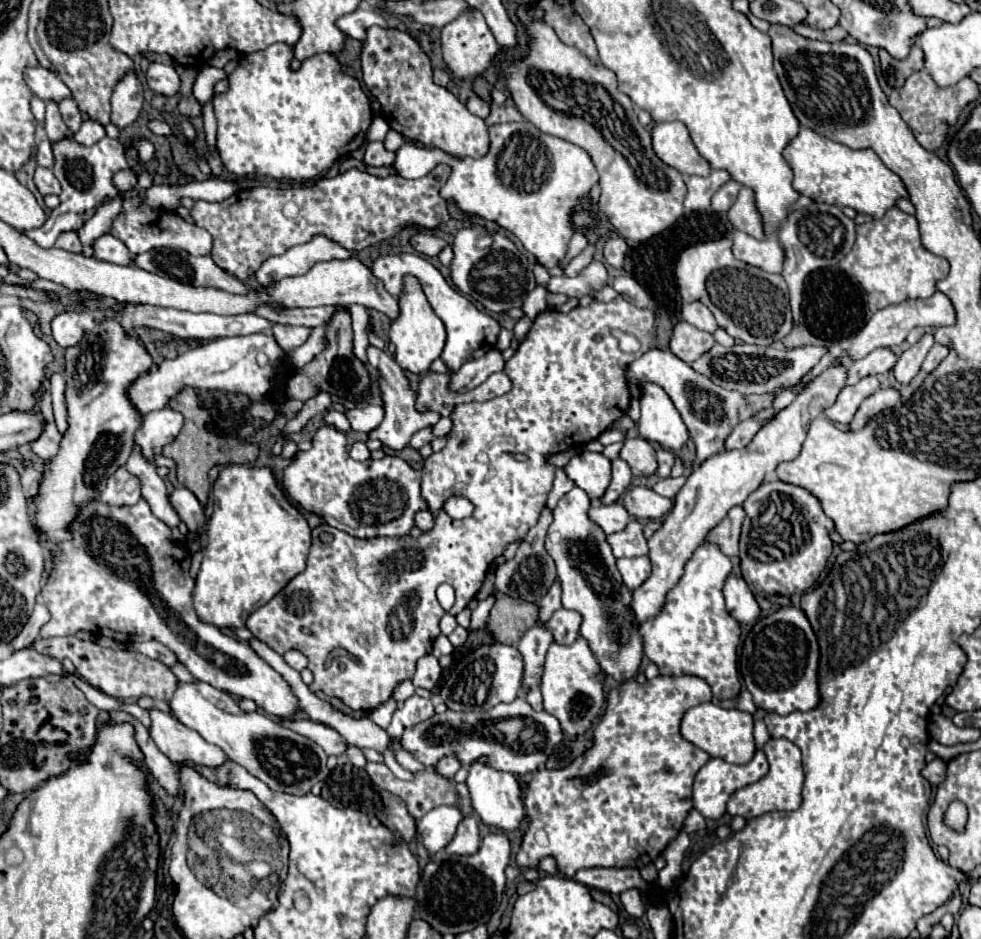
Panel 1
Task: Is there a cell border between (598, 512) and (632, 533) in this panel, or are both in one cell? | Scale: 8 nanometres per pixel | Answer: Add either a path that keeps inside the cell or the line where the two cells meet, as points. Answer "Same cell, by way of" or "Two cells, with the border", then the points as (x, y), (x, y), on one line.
Two cells, with the border (607, 536), (623, 530), (631, 518)

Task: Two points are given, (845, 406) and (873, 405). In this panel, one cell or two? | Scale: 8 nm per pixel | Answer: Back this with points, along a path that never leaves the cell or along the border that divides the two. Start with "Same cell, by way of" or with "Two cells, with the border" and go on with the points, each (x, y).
Two cells, with the border (849, 425), (863, 400), (866, 400), (867, 396), (870, 396), (880, 388)

